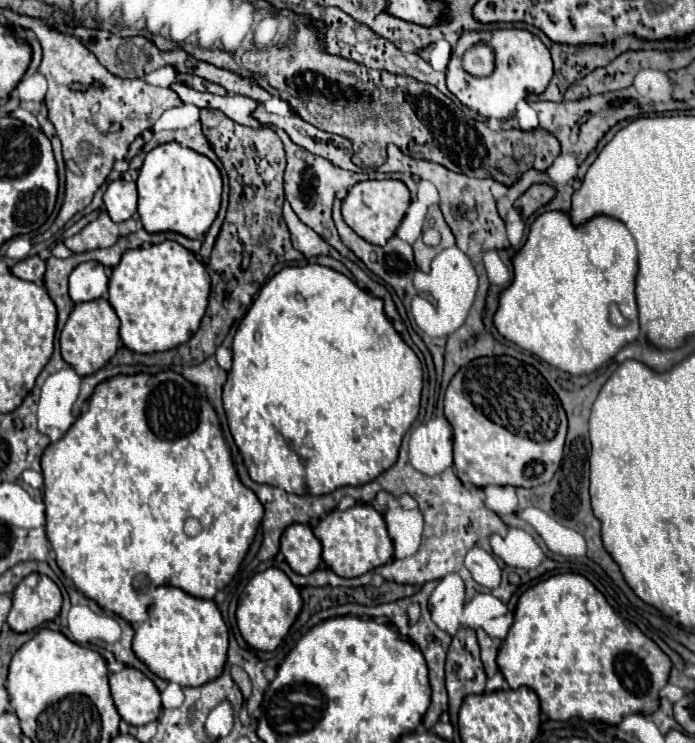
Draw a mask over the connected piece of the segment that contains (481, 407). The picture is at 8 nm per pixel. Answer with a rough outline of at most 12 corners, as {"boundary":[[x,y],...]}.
{"boundary":[[516,358],[446,390],[462,482],[534,488],[562,462],[564,408]]}

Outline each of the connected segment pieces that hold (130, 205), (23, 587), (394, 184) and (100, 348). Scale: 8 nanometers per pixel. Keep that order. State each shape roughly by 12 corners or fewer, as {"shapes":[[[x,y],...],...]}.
{"shapes":[[[114,180],[104,192],[104,206],[114,222],[134,216],[134,182]],[[26,576],[12,594],[8,626],[30,632],[54,620],[60,588]],[[366,180],[342,200],[344,222],[384,246],[400,226],[410,190]],[[106,298],[76,304],[62,358],[80,376],[118,350],[120,320]]]}

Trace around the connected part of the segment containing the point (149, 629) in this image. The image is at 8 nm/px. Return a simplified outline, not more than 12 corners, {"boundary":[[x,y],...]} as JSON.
{"boundary":[[159,586],[132,650],[158,678],[224,672],[214,600]]}

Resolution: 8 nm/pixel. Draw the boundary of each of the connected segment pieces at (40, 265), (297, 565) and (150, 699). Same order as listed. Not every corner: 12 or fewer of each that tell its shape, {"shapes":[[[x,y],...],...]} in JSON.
{"shapes":[[[30,256],[16,262],[10,272],[16,278],[40,286],[44,260]],[[290,524],[280,552],[296,574],[318,568],[322,546],[308,524]],[[136,668],[110,674],[122,720],[154,722],[158,688]]]}

